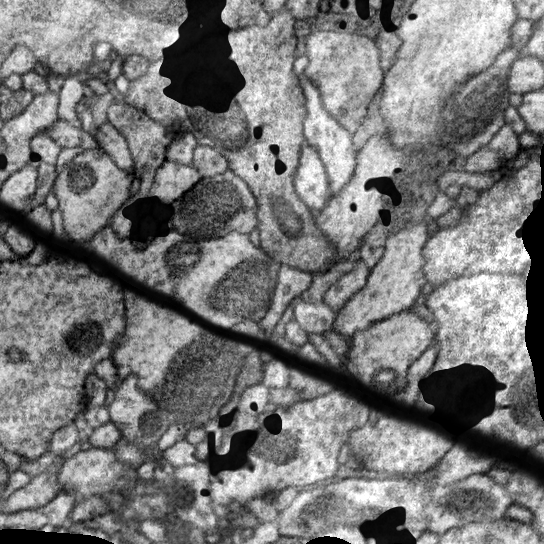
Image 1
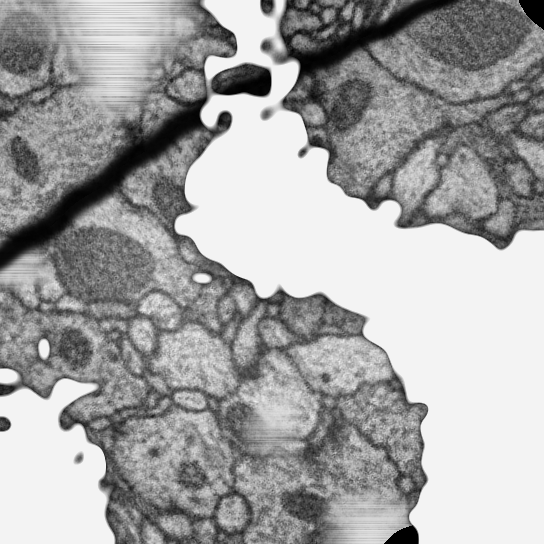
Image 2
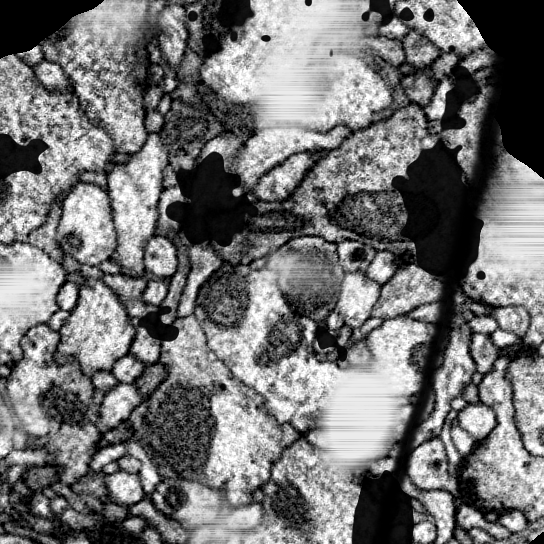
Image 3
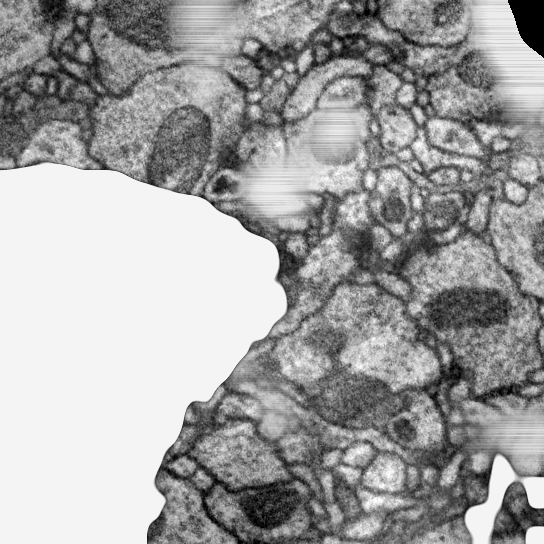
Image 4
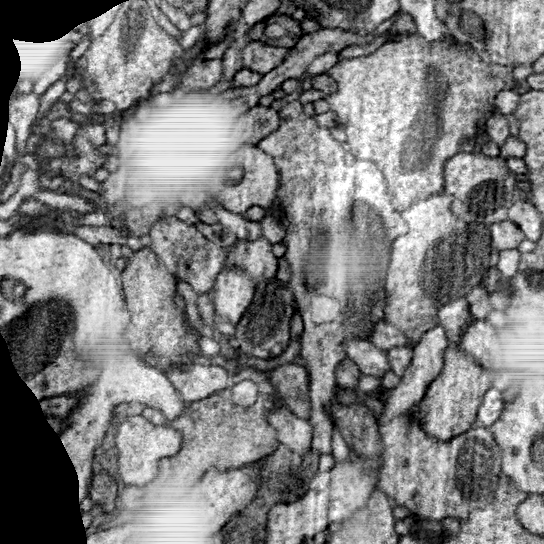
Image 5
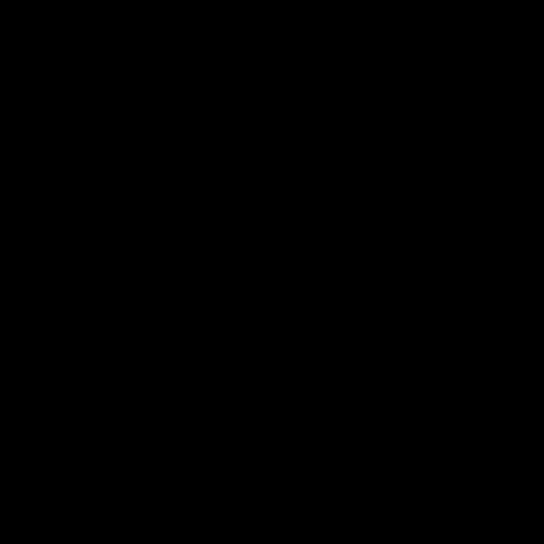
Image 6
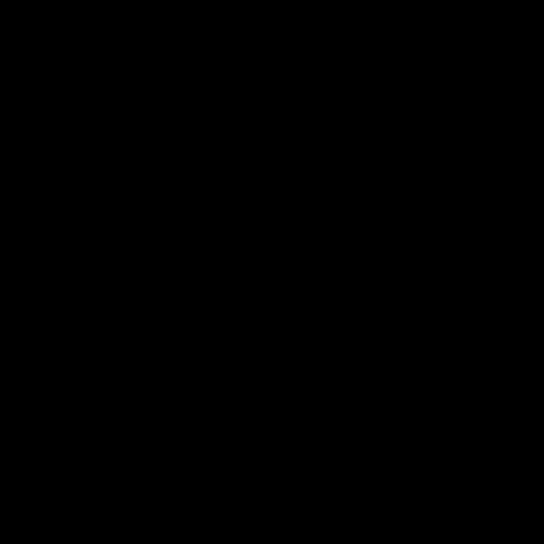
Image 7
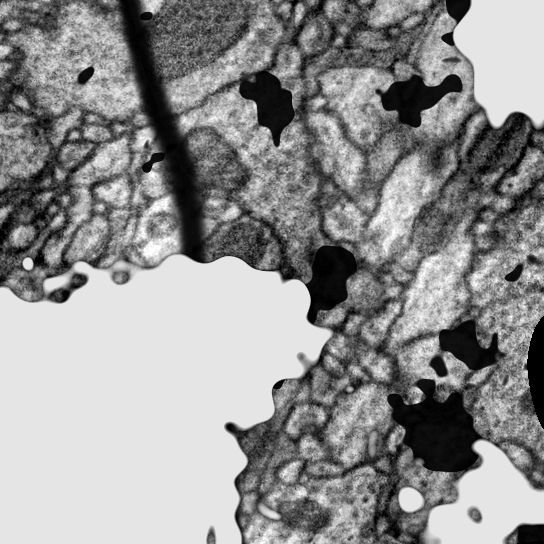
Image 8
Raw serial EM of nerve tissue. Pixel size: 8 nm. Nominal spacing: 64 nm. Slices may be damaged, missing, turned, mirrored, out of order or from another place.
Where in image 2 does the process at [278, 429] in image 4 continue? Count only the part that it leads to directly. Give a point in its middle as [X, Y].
[143, 336]

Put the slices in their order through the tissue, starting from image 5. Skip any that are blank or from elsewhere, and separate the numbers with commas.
5, 2, 8, 1, 3, 4

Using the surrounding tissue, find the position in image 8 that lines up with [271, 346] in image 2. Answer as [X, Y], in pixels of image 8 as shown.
[388, 340]

